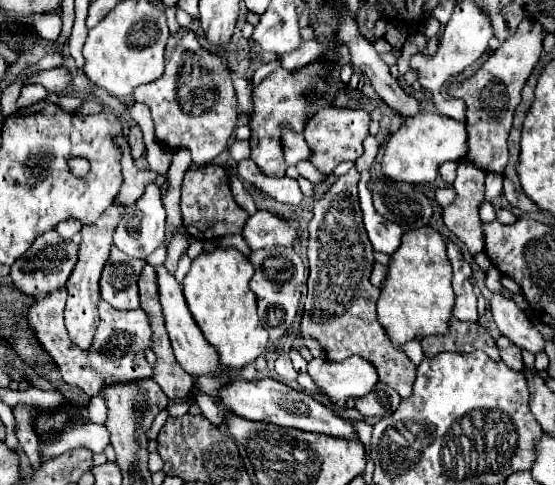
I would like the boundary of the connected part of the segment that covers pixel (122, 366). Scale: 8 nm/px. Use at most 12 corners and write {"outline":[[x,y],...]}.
{"outline":[[67,288],[37,300],[27,324],[69,386],[153,377],[147,314],[99,300],[85,352],[63,324]]}

